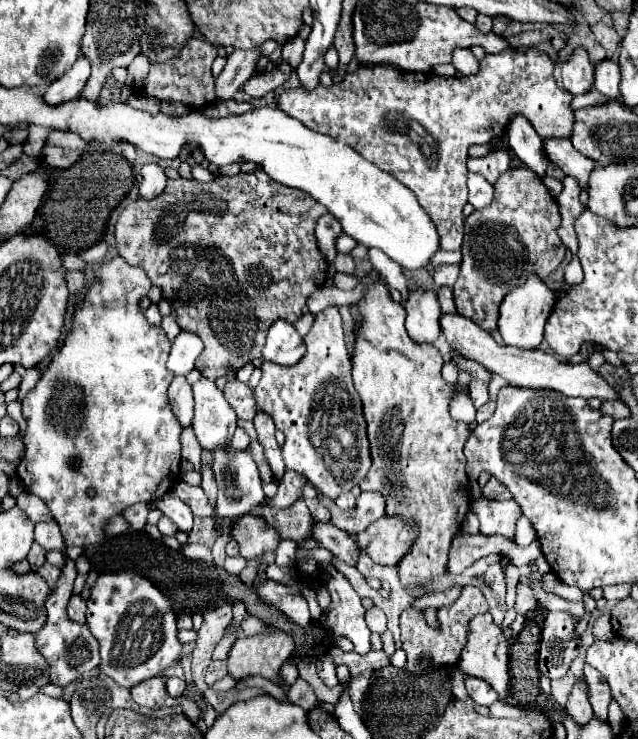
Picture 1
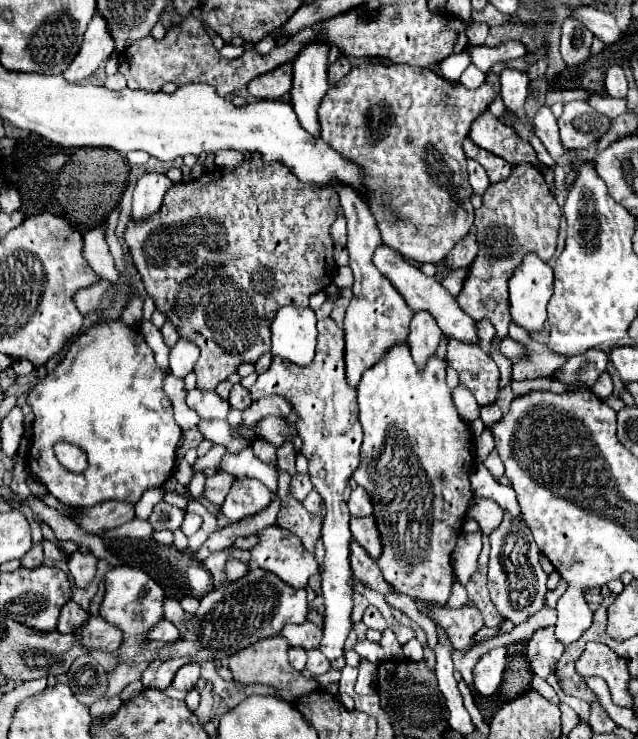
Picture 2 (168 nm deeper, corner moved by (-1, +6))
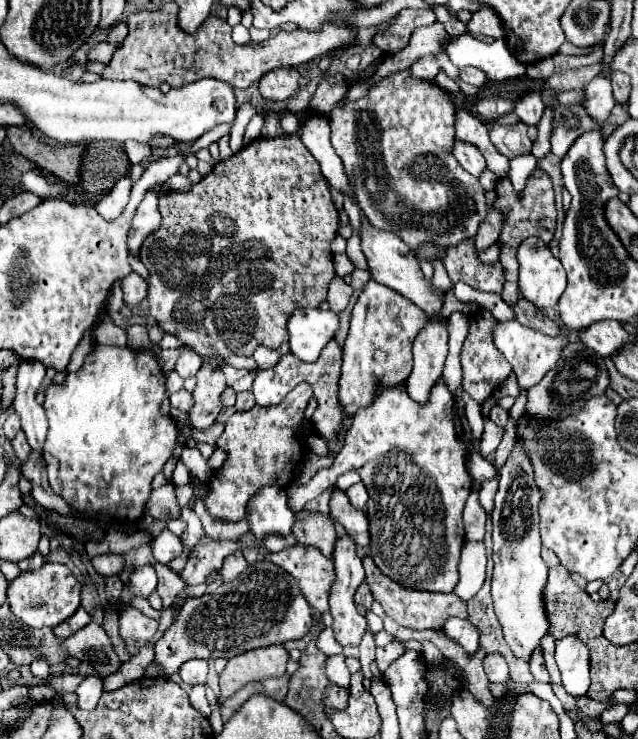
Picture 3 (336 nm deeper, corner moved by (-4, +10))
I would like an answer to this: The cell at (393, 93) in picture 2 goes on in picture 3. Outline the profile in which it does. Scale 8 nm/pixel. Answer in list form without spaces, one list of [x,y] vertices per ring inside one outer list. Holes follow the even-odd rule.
[[[403,70],[403,72],[397,72],[397,74],[391,74],[387,78],[383,78],[375,88],[371,88],[371,92],[357,100],[357,102],[349,102],[345,106],[335,106],[331,110],[331,144],[335,148],[335,154],[341,158],[343,162],[343,170],[347,172],[347,178],[349,178],[349,184],[357,196],[357,204],[361,208],[361,212],[365,214],[365,218],[381,228],[381,230],[389,230],[393,234],[397,234],[409,248],[417,248],[423,240],[435,240],[437,244],[457,244],[459,240],[465,240],[467,236],[475,236],[479,224],[485,220],[487,216],[487,204],[485,204],[485,190],[483,186],[479,184],[479,180],[475,176],[471,176],[469,172],[465,172],[463,168],[459,168],[459,162],[455,160],[455,156],[451,156],[451,144],[455,140],[455,106],[453,106],[453,100],[451,96],[439,88],[435,82],[427,82],[427,80],[415,80],[411,78],[409,70]]]

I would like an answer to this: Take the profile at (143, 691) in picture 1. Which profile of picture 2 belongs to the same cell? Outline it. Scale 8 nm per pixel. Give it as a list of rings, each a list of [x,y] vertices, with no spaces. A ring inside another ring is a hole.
[[[252,568],[242,580],[232,582],[224,592],[214,590],[200,600],[198,612],[188,622],[188,638],[162,648],[158,656],[164,656],[164,660],[154,660],[148,666],[148,670],[142,674],[142,684],[144,688],[166,690],[172,684],[172,678],[180,666],[190,662],[206,662],[214,658],[226,660],[234,652],[262,638],[280,634],[282,626],[288,622],[306,622],[306,614],[308,606],[304,588],[292,588],[284,584],[276,574],[262,568]]]

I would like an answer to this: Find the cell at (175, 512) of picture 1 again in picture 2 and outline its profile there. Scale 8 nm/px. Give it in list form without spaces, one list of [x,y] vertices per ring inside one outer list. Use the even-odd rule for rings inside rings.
[[[186,510],[186,514],[184,514],[184,522],[182,522],[182,532],[186,534],[186,536],[192,536],[198,528],[200,528],[200,524],[202,524],[202,518],[198,516],[198,514],[192,514],[192,512],[188,512]]]

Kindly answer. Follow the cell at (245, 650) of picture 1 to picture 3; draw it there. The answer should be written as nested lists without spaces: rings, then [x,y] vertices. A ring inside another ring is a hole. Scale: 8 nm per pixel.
[[[283,646],[257,648],[255,652],[243,652],[227,660],[225,670],[219,674],[221,700],[233,696],[249,682],[259,682],[269,676],[283,676],[289,654]]]

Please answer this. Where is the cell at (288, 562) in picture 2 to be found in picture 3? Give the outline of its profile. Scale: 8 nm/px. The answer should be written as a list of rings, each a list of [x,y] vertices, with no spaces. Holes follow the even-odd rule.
[[[295,544],[277,554],[267,554],[267,560],[285,568],[299,582],[299,588],[313,610],[329,610],[329,592],[335,582],[335,566],[317,548]]]

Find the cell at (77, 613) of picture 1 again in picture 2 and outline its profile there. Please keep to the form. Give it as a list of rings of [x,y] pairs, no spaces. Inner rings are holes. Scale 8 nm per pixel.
[[[68,600],[62,608],[62,614],[60,614],[60,620],[58,620],[58,630],[62,634],[68,634],[76,626],[80,626],[84,620],[88,620],[88,616],[90,614],[80,604],[76,604],[74,600]]]

